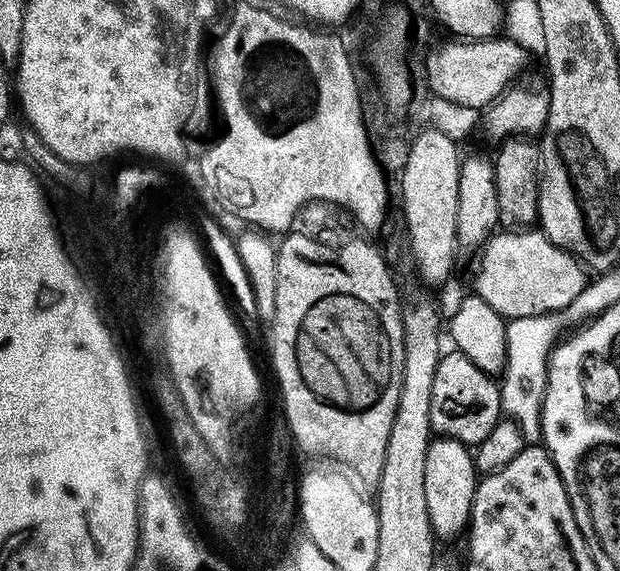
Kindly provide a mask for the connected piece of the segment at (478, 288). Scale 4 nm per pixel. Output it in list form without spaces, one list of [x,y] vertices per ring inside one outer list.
[[[534,227],[495,232],[482,246],[480,256],[473,292],[505,319],[560,312],[569,307],[588,283],[582,262],[553,245]]]

